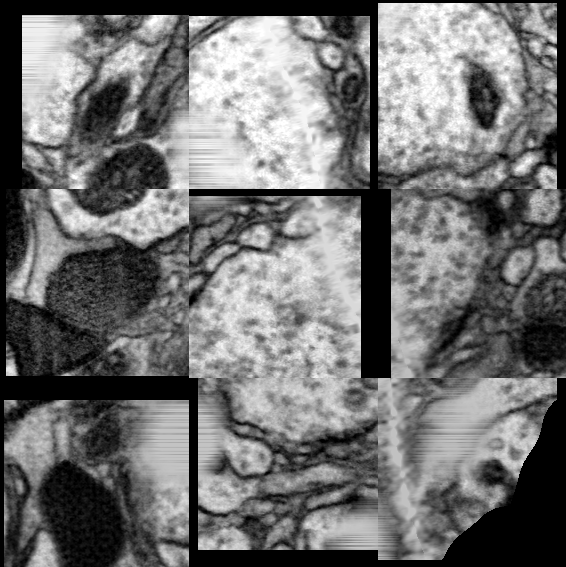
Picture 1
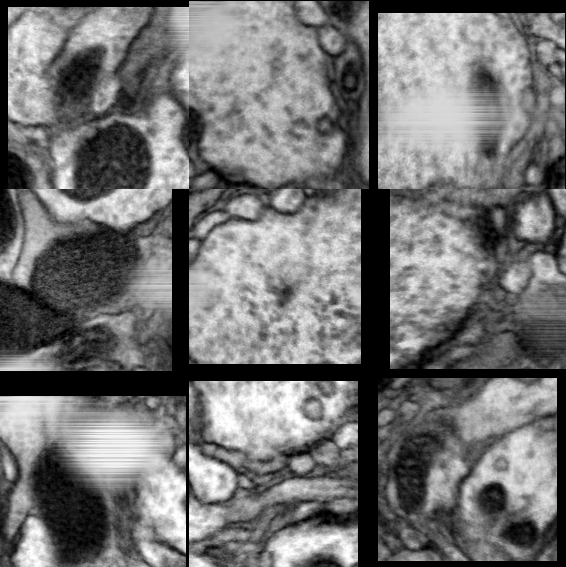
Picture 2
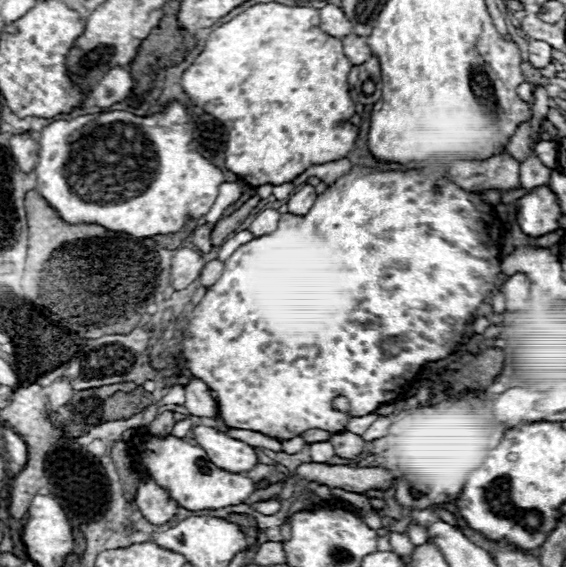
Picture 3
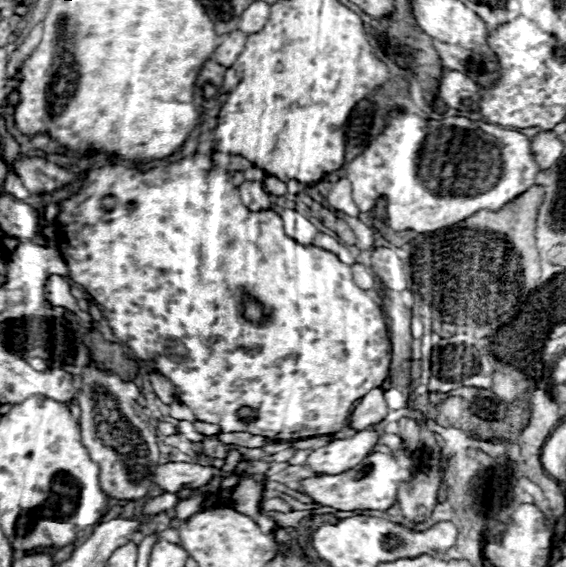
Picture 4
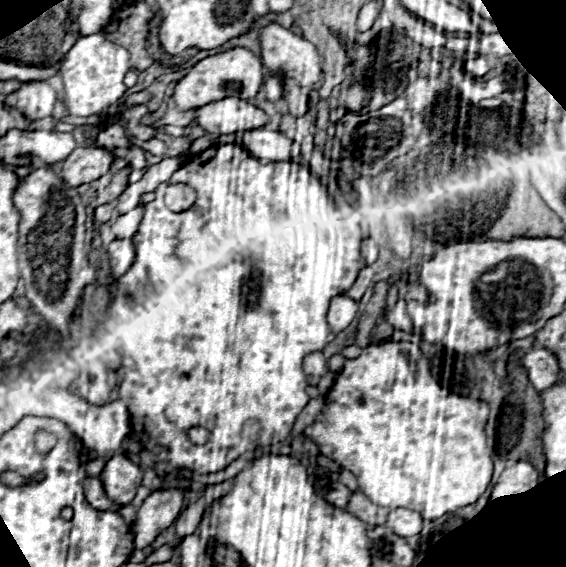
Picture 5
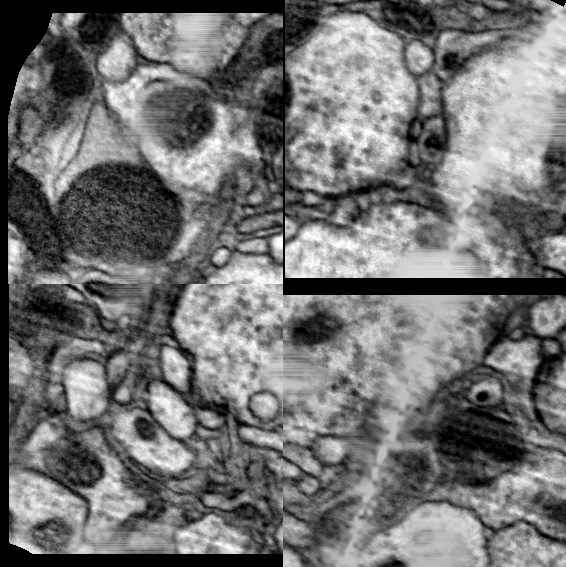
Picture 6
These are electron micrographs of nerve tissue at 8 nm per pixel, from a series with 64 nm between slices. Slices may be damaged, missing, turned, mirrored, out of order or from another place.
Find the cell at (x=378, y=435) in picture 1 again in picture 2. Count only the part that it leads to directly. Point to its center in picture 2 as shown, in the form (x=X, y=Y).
(x=350, y=435)

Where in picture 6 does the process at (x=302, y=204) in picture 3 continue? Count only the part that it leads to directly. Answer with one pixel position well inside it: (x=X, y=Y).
(x=345, y=211)

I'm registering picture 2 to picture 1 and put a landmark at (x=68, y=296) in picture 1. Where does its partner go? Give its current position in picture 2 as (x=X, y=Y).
(x=53, y=278)

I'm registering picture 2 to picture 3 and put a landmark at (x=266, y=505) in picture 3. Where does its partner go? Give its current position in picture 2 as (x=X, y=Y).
(x=246, y=534)

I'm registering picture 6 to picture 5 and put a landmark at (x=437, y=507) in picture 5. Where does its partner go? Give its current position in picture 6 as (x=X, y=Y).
(x=389, y=39)

